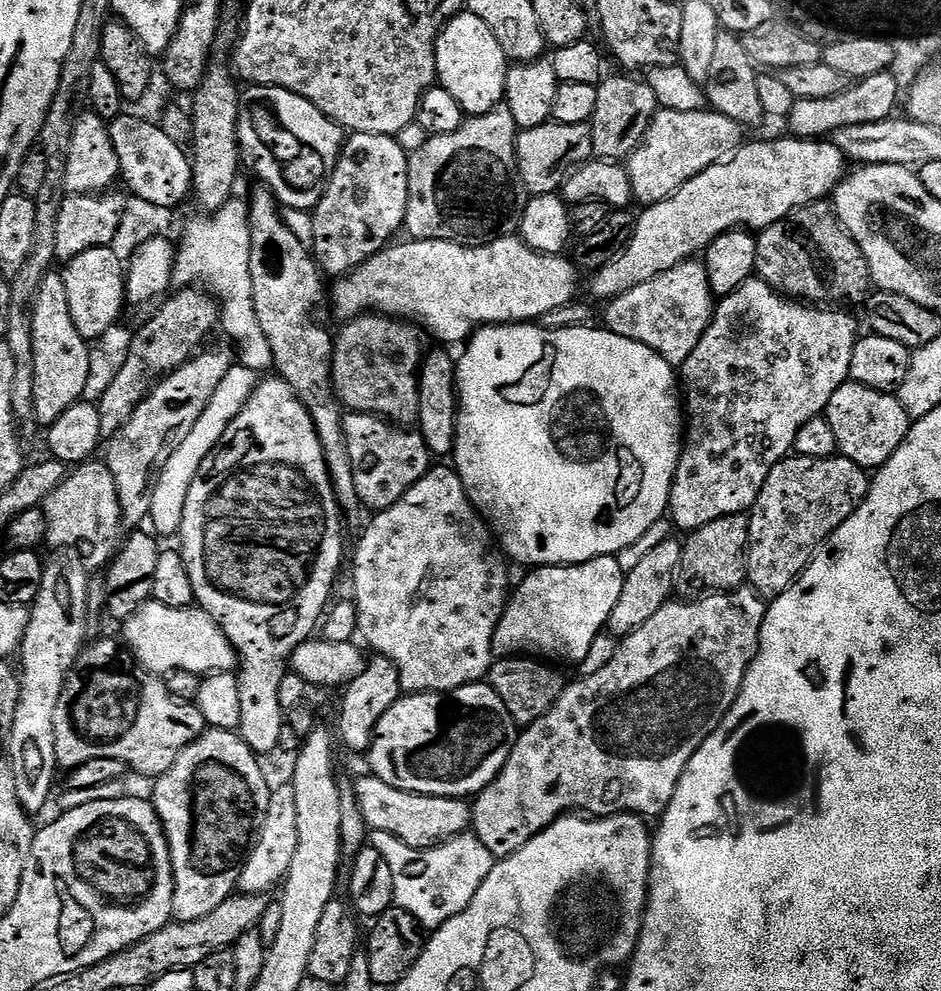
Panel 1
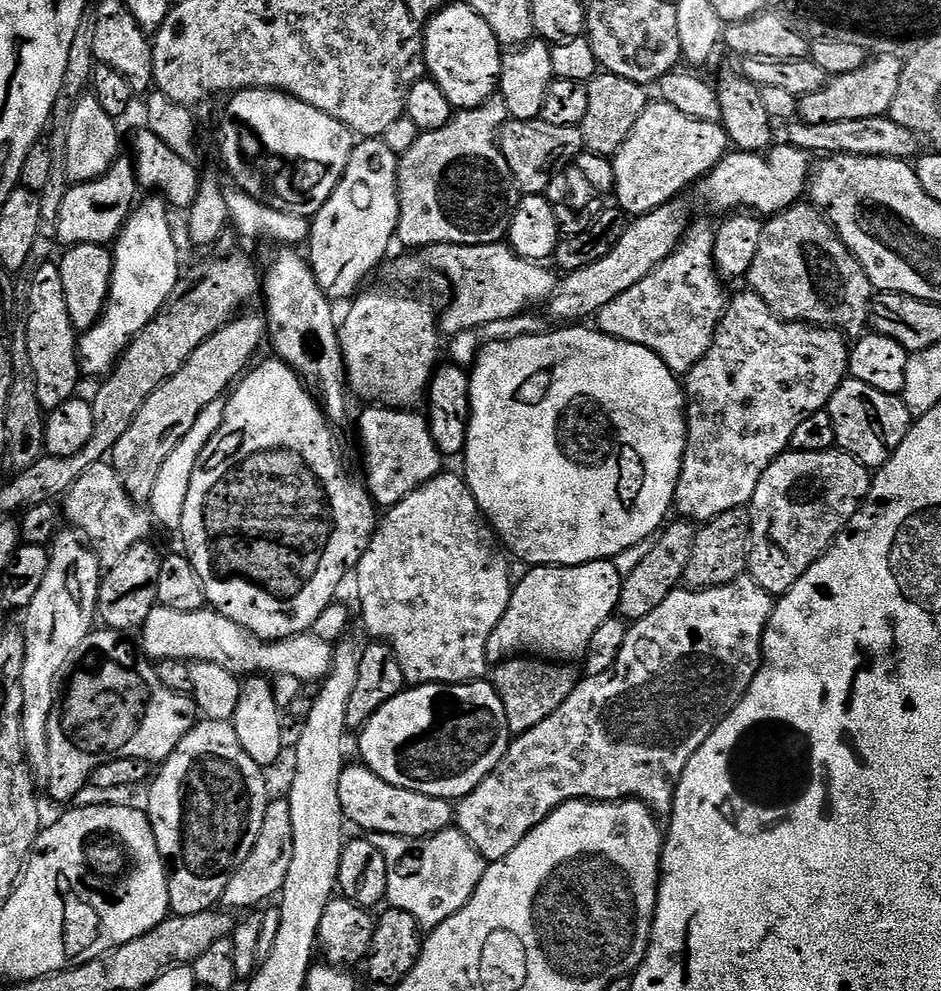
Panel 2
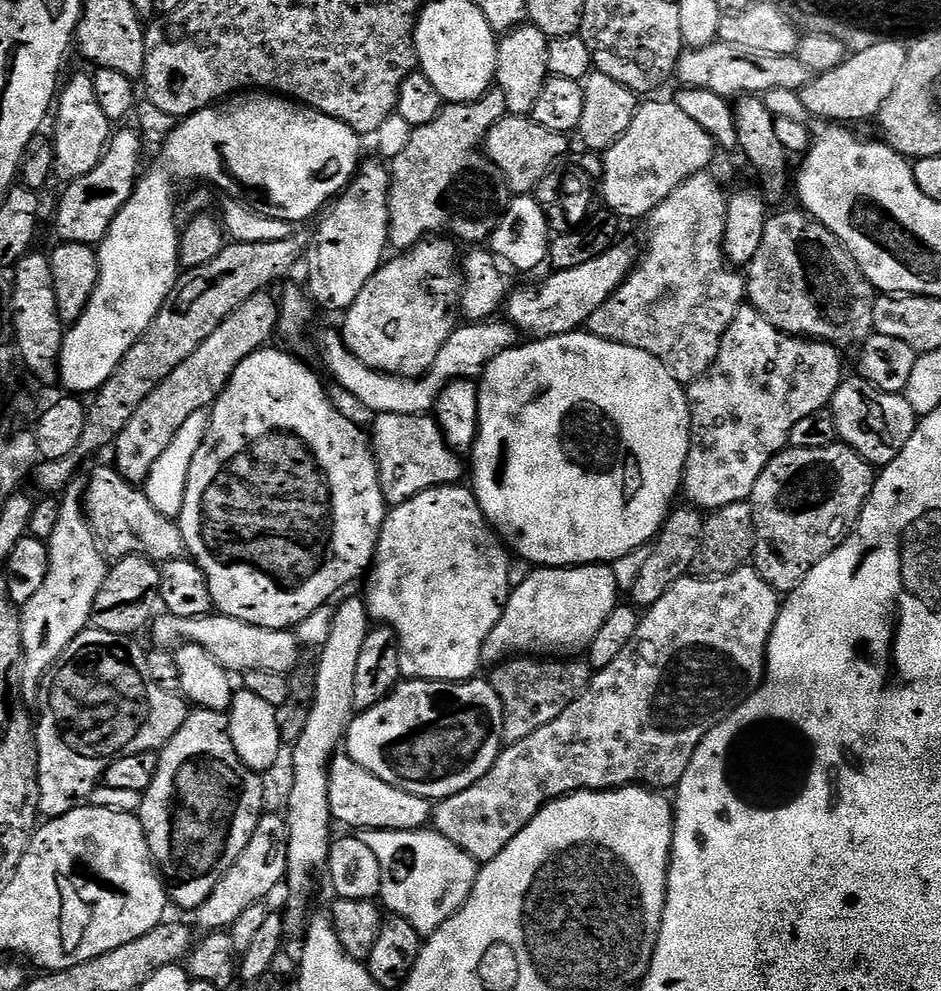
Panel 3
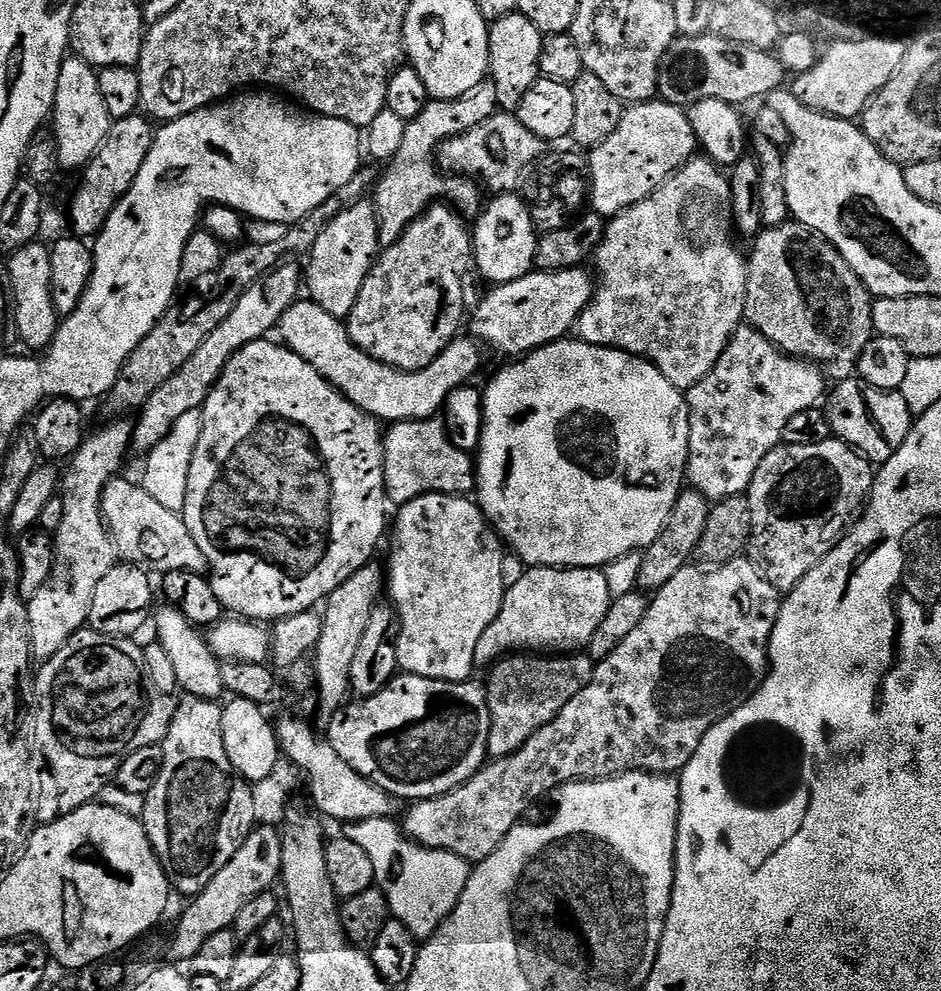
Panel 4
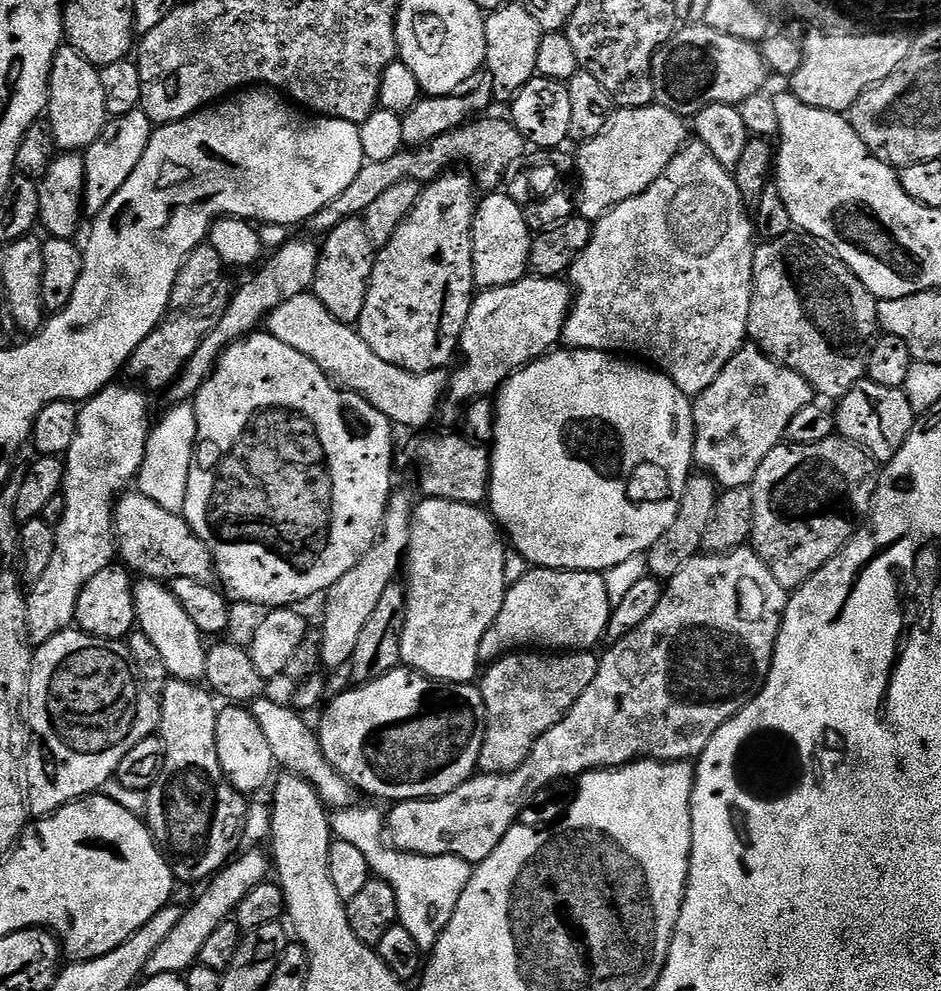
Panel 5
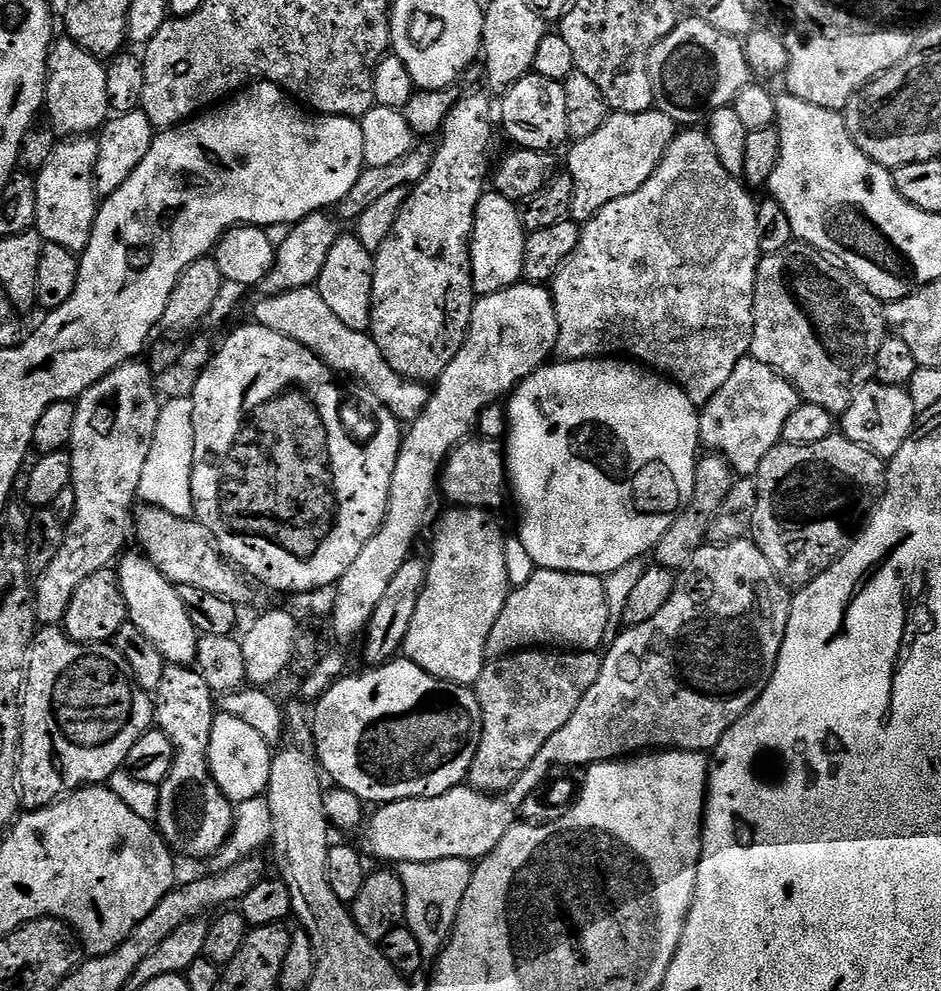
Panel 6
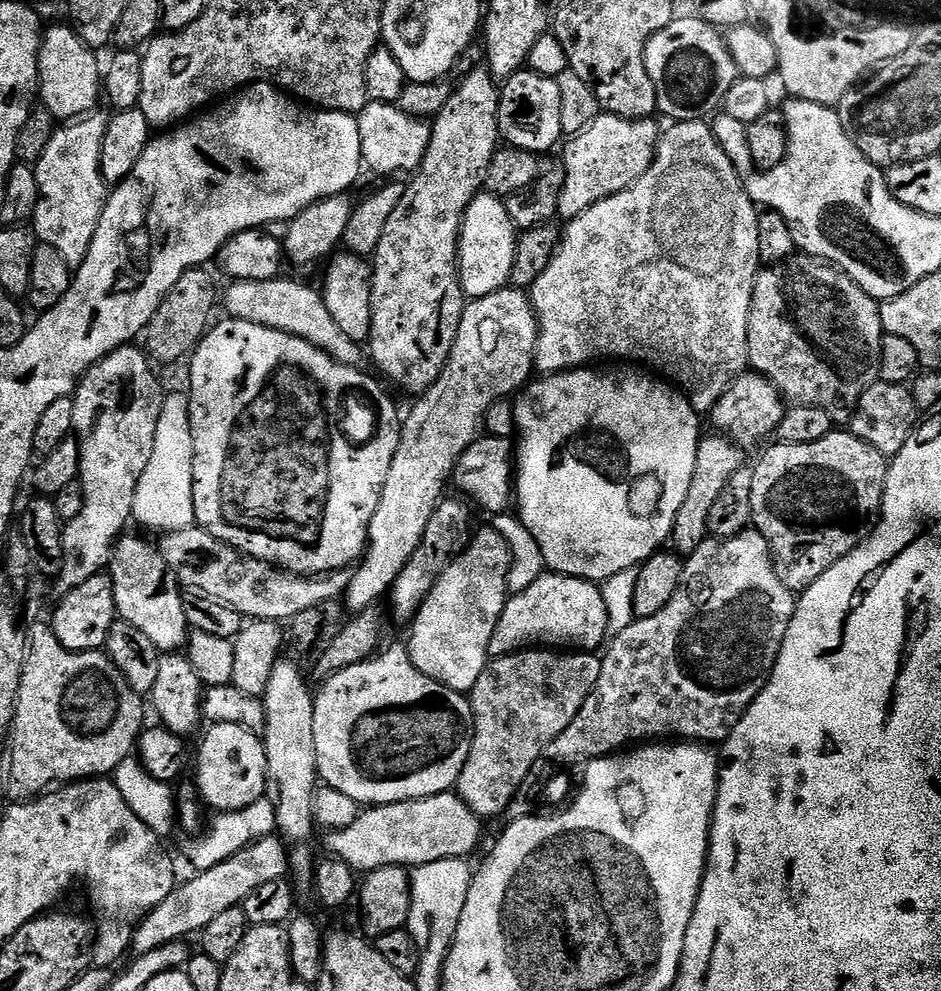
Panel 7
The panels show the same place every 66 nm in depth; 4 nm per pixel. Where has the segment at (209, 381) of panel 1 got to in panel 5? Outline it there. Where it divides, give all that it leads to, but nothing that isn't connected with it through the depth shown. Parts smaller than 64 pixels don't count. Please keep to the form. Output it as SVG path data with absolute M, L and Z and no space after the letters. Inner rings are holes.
M285 239L273 251L277 252L270 258L268 256L252 273L257 272L233 294L228 309L220 317L215 317L212 329L205 334L198 350L194 350L194 358L190 358L190 362L186 362L186 366L181 370L179 376L172 381L170 393L172 392L173 401L191 401L199 392L200 387L210 379L212 372L216 369L216 363L220 361L220 355L232 341L243 340L245 336L251 336L265 323L268 313L278 310L278 306L282 306L282 302L290 302L290 298L298 298L303 292L311 289L314 278L318 274L320 244L315 239L307 239Z

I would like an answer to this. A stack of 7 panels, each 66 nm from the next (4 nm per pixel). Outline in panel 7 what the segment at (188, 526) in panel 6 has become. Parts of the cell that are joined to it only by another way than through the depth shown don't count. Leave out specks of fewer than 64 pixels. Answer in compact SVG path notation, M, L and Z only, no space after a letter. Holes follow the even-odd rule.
M193 526L180 532L170 532L159 541L158 547L169 572L185 589L214 598L238 614L253 620L290 622L310 606L322 606L331 600L339 601L348 589L352 572L340 568L323 576L293 576L274 564L255 560L244 552L214 538L205 528Z

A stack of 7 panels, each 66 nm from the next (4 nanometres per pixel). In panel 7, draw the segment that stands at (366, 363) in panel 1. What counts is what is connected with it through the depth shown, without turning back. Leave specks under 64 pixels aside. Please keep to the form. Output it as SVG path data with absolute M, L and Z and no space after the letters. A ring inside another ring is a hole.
M480 66L480 68L474 69L460 85L457 83L453 87L450 102L446 102L446 106L442 106L442 110L431 121L432 137L430 138L430 146L424 155L424 160L419 168L416 169L411 179L409 179L413 180L410 182L407 181L404 193L402 194L402 202L398 202L398 206L394 206L394 214L390 214L390 219L386 222L386 230L382 233L381 240L378 241L378 250L370 260L372 265L372 335L370 337L372 358L377 366L398 387L405 388L408 392L423 394L430 390L430 386L434 386L434 382L448 365L448 359L454 346L454 338L458 334L458 326L462 322L466 297L460 285L460 227L464 221L465 210L468 209L470 202L474 202L474 198L479 196L485 187L485 180L487 178L487 171L490 170L491 160L494 158L498 145L501 143L500 127L498 126L498 118L496 117L499 105L500 88L487 67Z

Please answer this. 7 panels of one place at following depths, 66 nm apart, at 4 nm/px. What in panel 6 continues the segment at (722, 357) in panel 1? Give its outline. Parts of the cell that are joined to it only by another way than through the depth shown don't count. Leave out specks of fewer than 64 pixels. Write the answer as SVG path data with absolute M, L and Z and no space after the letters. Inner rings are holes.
M749 354L734 366L734 374L726 378L722 390L699 409L700 443L709 453L722 457L737 477L755 477L762 458L781 443L786 418L790 418L801 403L799 392L786 377L779 376L773 368Z

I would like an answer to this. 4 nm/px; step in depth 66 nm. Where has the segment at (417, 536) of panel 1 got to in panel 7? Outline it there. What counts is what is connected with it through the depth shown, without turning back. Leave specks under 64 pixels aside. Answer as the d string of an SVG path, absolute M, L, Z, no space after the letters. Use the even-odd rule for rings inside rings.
M484 528L481 532L479 529L460 555L448 563L446 570L439 576L430 594L422 602L416 619L411 621L412 633L406 641L408 657L412 659L419 672L426 674L426 678L434 678L434 682L455 692L471 693L474 682L478 682L478 674L482 674L490 659L488 655L490 638L498 626L498 618L510 595L508 570L513 564L514 560L508 553L508 544L504 541L503 534L495 532L492 528Z

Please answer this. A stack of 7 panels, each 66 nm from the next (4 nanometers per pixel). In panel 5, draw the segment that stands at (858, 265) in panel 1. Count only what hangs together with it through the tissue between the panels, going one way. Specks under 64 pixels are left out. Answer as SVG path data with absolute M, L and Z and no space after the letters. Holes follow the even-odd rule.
M793 230L787 232L782 238L777 240L763 241L757 247L756 257L754 258L754 278L752 279L752 301L750 302L750 318L748 319L748 340L755 347L760 348L772 360L776 360L779 364L783 364L785 368L794 370L798 374L802 374L802 378L806 378L806 382L810 382L813 393L817 397L823 398L828 402L839 402L844 395L851 390L859 380L865 379L868 374L868 359L870 358L870 348L878 336L878 310L877 299L870 294L870 290L866 290L866 286L855 276L846 266L846 262L842 262L842 258L838 258L835 252L829 248L826 242L822 242L818 238L809 236L806 232Z

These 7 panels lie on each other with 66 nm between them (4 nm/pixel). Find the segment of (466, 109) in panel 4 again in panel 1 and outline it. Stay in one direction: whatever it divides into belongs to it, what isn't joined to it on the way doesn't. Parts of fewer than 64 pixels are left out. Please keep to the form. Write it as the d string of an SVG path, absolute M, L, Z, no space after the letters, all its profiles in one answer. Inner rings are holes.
M507 106L490 110L481 116L465 119L454 134L429 136L422 150L408 158L408 201L404 228L413 240L445 240L459 244L489 244L503 236L513 235L519 229L520 219L528 205L530 193L522 182L516 157L514 114Z

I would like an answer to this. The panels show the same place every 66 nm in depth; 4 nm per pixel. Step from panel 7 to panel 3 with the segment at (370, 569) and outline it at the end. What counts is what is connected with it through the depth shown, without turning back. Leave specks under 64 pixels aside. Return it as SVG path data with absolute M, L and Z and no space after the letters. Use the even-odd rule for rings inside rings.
M617 242L606 250L606 254L582 266L574 266L574 270L553 271L552 276L533 288L520 288L517 292L515 289L506 301L507 319L528 338L561 336L583 329L594 310L598 310L598 306L602 306L618 286L622 286L637 263L638 248L636 252L634 245ZM352 596L341 604L335 605L336 617L330 630L330 642L319 649L320 661L316 664L316 693L307 709L306 722L299 729L300 737L292 748L292 789L288 792L288 812L286 819L290 830L288 843L288 912L286 928L289 933L303 933L309 919L308 903L312 900L312 891L316 880L312 877L315 868L323 869L328 862L334 839L334 821L330 810L330 782L328 769L333 756L347 737L348 724L354 715L354 674L358 667L358 658L362 654L362 645L366 643L370 631L368 605L363 599Z

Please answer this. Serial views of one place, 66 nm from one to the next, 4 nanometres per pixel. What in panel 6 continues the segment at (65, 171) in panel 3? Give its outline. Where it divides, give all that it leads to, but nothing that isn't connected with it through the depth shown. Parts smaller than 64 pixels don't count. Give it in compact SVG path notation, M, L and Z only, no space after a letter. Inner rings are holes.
M67 38L57 39L48 54L48 85L44 91L47 123L53 132L60 138L88 138L99 133L100 129L110 119L108 95L106 94L107 67L102 63L101 57L91 56L82 46L78 46Z

